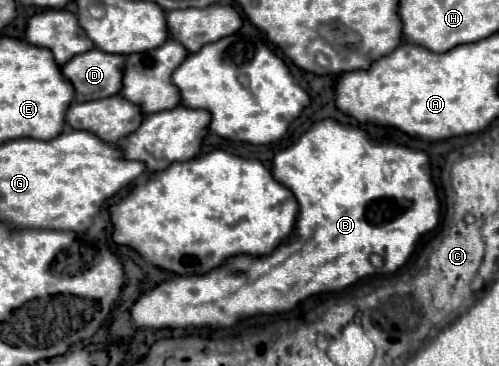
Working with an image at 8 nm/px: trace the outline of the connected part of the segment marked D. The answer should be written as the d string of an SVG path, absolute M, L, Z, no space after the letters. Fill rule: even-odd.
M91 49L85 55L73 57L61 67L61 73L73 85L75 101L83 103L113 97L121 91L123 61L123 55L109 55L99 49Z

